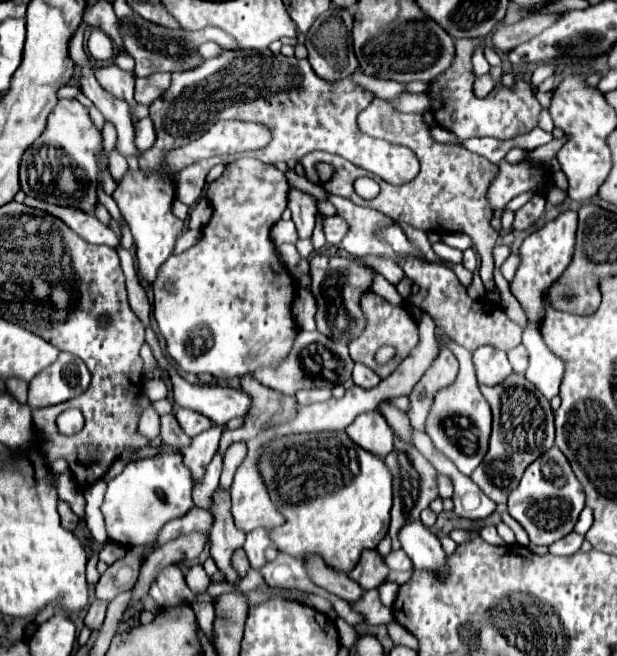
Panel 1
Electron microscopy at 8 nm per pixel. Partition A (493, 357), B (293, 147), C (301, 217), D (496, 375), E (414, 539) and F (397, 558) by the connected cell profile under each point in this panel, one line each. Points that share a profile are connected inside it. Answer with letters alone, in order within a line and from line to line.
A D
B
C
E
F

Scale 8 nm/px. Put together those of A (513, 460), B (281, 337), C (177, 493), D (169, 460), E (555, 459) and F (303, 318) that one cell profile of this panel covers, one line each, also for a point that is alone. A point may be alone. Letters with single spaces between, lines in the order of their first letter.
A
B
C D
E
F

